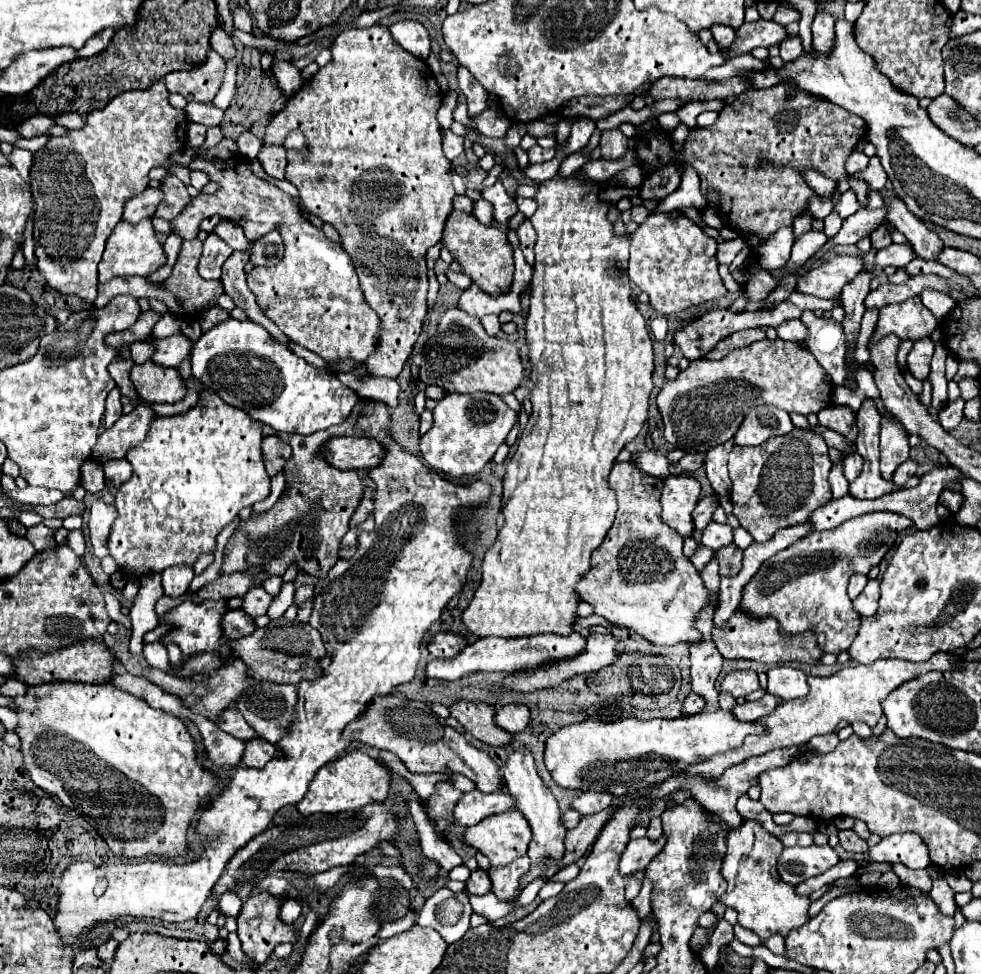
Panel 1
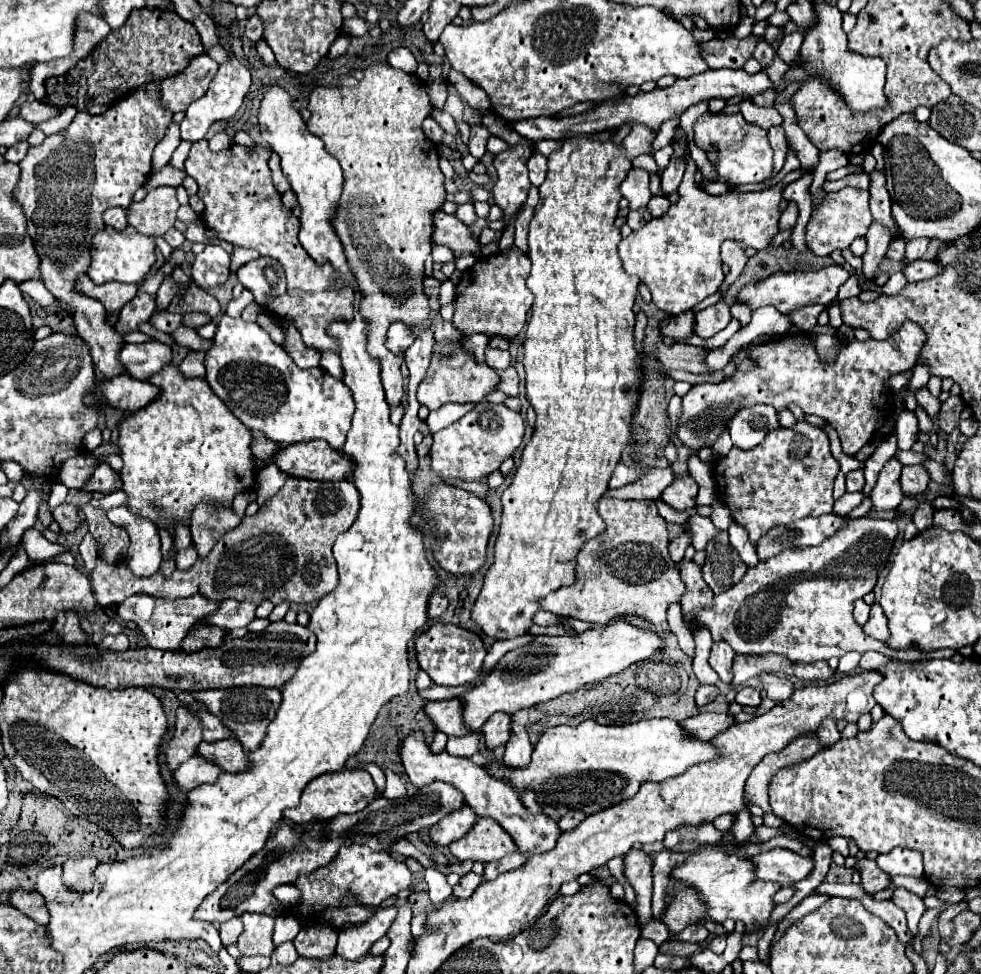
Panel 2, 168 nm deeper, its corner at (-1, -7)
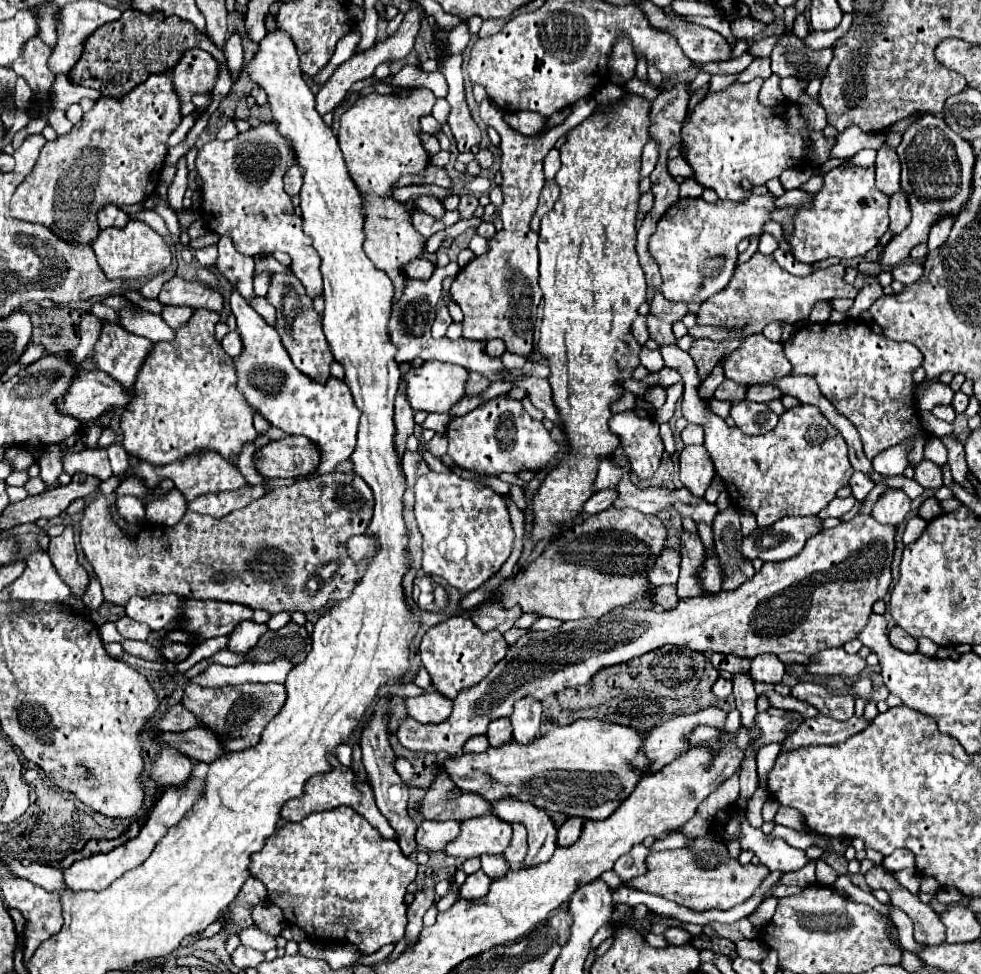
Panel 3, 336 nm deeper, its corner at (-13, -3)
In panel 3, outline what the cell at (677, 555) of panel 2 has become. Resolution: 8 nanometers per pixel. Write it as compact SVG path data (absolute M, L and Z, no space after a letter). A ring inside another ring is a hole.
M665 549L663 555L659 555L657 563L653 565L653 569L647 575L649 583L653 583L655 587L659 587L663 583L675 585L677 583L677 577L679 577L679 561L681 561L679 551Z

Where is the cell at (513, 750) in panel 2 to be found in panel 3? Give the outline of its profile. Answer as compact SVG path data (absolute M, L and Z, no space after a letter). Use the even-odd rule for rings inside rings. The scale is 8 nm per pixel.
M531 695L519 699L513 705L513 713L509 719L513 725L513 739L517 743L533 741L541 725L541 701L533 699Z

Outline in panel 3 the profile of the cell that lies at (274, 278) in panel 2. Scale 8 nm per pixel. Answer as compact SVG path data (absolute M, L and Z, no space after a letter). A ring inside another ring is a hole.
M275 273L271 279L269 293L267 293L267 301L277 309L275 329L281 335L281 343L285 351L289 351L293 365L305 375L317 379L319 383L325 383L325 379L329 379L329 367L333 363L333 353L321 329L321 315L313 309L313 299L309 299L301 281L293 273Z

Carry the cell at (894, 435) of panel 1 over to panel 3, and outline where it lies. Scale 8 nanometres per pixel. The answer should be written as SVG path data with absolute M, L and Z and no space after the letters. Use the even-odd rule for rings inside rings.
M887 489L879 497L879 501L877 501L877 505L875 505L871 515L879 523L883 523L883 525L899 527L905 521L909 509L911 509L911 501L905 495L905 491L901 491L901 489Z

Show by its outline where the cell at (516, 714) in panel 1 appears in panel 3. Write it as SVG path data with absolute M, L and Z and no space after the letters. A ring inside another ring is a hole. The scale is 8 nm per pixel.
M501 717L501 719L495 719L493 723L489 723L487 739L489 739L489 745L493 745L493 747L501 747L503 743L509 743L513 739L511 721L507 717Z

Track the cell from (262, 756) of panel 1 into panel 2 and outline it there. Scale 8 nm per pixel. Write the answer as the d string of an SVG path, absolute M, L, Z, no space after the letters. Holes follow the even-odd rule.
M223 739L217 743L205 743L203 741L197 747L197 755L211 759L213 763L217 763L227 773L245 771L249 767L249 757L247 757L245 749L241 747L241 743L237 743L237 739Z

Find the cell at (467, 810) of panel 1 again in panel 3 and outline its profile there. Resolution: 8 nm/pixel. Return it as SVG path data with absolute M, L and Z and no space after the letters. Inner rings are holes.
M423 821L417 827L415 841L427 851L443 851L443 847L453 841L459 833L459 821Z

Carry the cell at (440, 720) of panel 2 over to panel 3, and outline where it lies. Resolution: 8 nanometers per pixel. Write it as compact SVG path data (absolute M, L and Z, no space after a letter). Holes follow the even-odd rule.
M425 691L419 697L405 697L407 713L421 723L441 723L451 715L451 699L437 695L437 691Z

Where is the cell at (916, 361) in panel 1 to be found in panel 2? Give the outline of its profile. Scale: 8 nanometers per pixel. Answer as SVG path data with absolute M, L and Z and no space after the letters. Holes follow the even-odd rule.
M927 387L917 389L915 397L917 397L917 403L919 403L927 413L929 413L929 417L933 417L933 415L937 415L937 413L939 413L941 401L939 401L939 399L935 399L935 397L929 393L929 389L927 389Z

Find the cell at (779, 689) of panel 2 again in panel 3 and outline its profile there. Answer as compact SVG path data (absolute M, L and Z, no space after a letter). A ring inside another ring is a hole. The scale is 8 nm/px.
M761 653L761 655L753 657L749 673L751 673L753 681L777 685L777 683L781 683L781 677L785 675L785 665L781 663L781 659L777 655Z

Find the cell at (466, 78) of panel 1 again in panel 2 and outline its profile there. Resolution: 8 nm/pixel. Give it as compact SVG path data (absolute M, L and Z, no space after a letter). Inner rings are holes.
M477 123L477 125L471 125L471 137L469 137L469 153L477 159L483 157L485 153L485 145L487 145L487 139L491 137L489 129L483 125L483 123Z

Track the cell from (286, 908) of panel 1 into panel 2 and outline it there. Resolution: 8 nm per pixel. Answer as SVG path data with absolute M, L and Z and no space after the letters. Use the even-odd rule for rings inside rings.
M281 913L275 919L275 933L273 933L273 943L281 945L287 941L293 941L295 935L301 931L301 921L297 917L291 917L291 913Z

